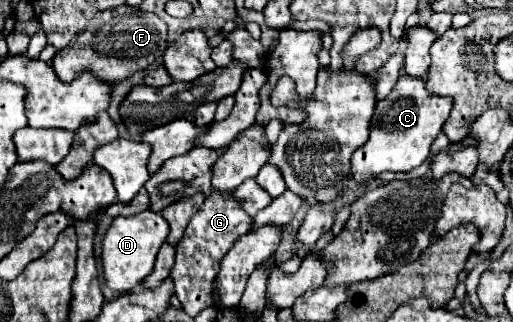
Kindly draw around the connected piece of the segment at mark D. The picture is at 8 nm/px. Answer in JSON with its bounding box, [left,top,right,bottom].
[103,210,169,292]

